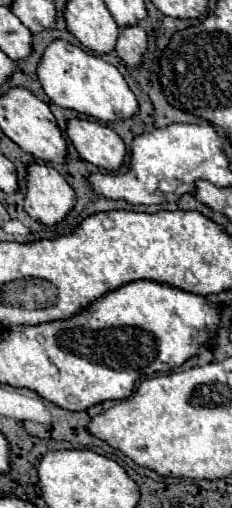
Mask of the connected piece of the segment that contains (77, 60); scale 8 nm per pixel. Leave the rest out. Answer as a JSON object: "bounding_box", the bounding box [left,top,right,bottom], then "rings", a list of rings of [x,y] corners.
{"bounding_box":[37,39,139,123],"rings":[[[55,39],[45,47],[43,57],[37,65],[37,77],[43,85],[43,91],[55,105],[75,109],[99,121],[109,123],[117,119],[129,119],[139,111],[135,95],[117,67],[65,39]]]}

